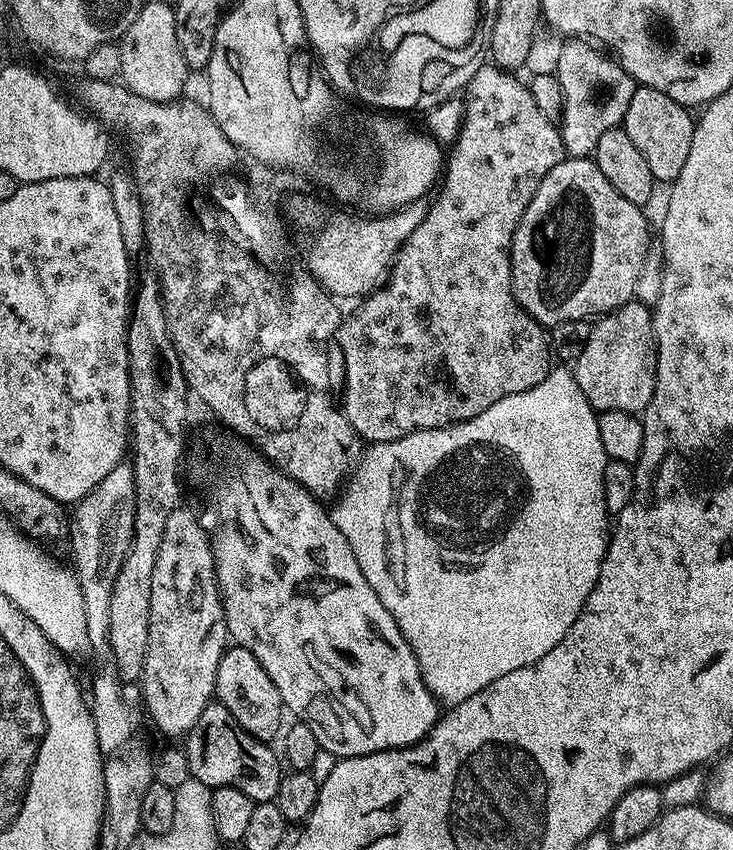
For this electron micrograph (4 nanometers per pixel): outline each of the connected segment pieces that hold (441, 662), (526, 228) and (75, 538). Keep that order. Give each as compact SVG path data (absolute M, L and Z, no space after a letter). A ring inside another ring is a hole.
M553 367L546 378L538 382L538 386L522 390L522 394L510 394L474 418L447 424L444 428L420 428L394 442L365 447L335 501L337 504L331 505L330 515L334 526L338 526L346 542L350 542L354 558L358 560L370 590L374 590L382 606L400 627L416 656L424 685L441 705L466 702L470 694L478 694L478 690L490 686L490 682L498 682L502 674L510 674L510 670L522 670L522 666L530 666L546 658L546 654L550 654L550 650L554 650L554 646L566 638L582 606L586 606L586 598L590 598L598 582L610 539L610 513L604 501L602 486L609 458L602 446L602 438L598 435L597 415L586 394L582 394L575 375L569 369L567 372L564 368Z
M565 158L556 164L542 178L538 190L534 190L534 198L530 198L530 206L522 214L522 218L516 223L516 229L512 235L512 293L516 295L524 311L530 313L541 326L555 326L562 322L571 320L588 320L589 318L599 318L607 313L613 312L616 308L629 303L635 297L638 286L638 270L642 270L642 262L646 258L650 247L648 241L648 220L643 216L641 205L634 202L626 202L610 182L606 182L606 174L598 170L595 159L592 158Z
M122 462L114 466L114 470L110 470L110 474L106 474L106 478L102 478L102 482L98 482L98 486L94 486L94 490L90 490L90 494L79 501L70 512L70 527L66 540L67 543L72 543L73 562L71 563L74 565L76 580L80 583L82 610L86 610L86 634L90 637L91 655L105 662L112 659L108 637L110 634L110 590L114 590L114 578L118 578L118 570L122 570L126 550L132 541L135 505L134 470L131 463Z

